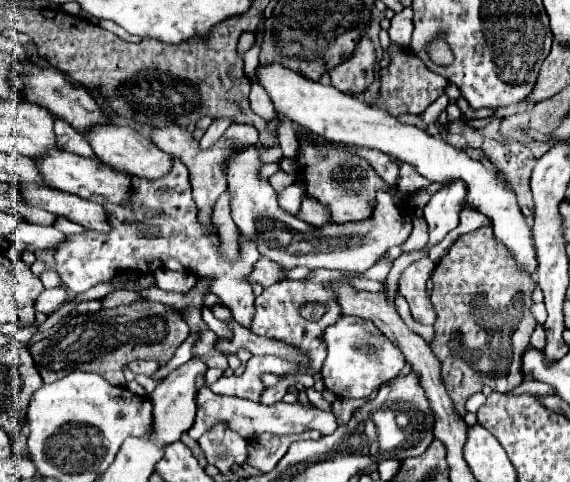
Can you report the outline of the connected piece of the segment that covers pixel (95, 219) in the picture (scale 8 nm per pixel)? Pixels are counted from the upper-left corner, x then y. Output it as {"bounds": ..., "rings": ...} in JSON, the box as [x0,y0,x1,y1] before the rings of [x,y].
{"bounds":[24,185,108,233],"rings":[[[24,185],[24,197],[30,205],[50,211],[54,215],[62,215],[86,229],[108,233],[108,213],[100,203],[90,203],[76,195],[68,195],[64,191],[56,191],[52,187],[36,187]]]}

